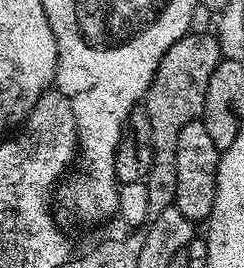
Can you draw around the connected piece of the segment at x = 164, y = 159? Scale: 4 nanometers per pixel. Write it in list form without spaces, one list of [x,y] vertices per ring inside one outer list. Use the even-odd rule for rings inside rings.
[[[194,35],[181,36],[168,50],[168,54],[160,58],[160,66],[144,97],[148,122],[152,122],[152,146],[154,147],[152,166],[148,170],[144,183],[148,190],[148,202],[155,213],[174,203],[176,138],[183,126],[201,117],[204,94],[208,90],[208,78],[212,78],[212,70],[216,70],[216,66],[224,58],[217,35]]]

